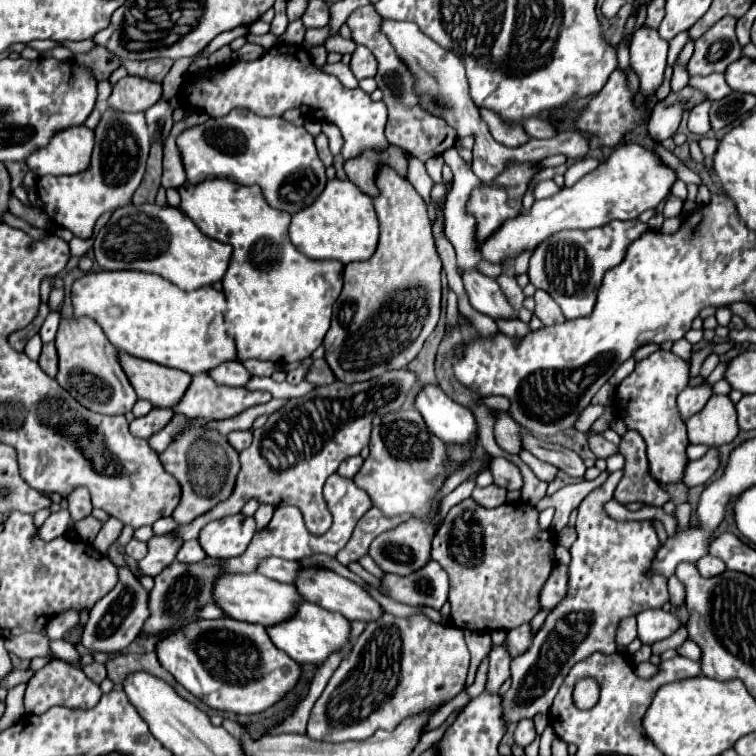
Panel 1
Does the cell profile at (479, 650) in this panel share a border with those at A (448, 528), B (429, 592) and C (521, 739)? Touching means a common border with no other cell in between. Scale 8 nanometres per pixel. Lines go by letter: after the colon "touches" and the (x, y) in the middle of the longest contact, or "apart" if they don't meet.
A: touches (477, 631)
B: apart
C: apart

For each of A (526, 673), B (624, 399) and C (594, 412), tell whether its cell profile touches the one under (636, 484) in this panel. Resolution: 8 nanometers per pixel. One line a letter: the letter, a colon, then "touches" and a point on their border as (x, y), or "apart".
A: touches (617, 484)
B: touches (646, 455)
C: apart

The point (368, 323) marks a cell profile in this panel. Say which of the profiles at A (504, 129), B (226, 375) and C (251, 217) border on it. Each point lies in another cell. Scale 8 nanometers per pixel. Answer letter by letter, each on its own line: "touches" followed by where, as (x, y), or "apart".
A: apart
B: apart
C: touches (334, 303)

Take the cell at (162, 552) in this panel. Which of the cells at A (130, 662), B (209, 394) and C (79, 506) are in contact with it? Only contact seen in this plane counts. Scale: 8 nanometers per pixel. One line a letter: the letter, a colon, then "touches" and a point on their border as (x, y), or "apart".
A: apart
B: apart
C: apart

